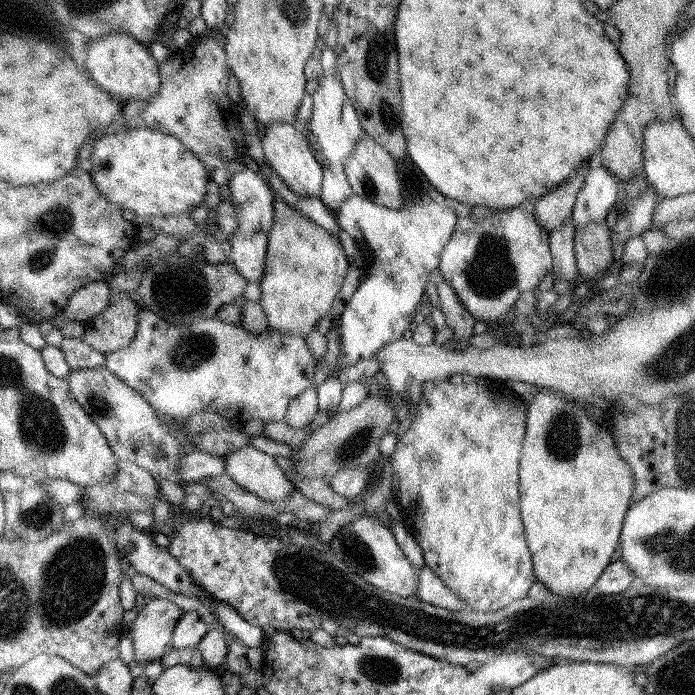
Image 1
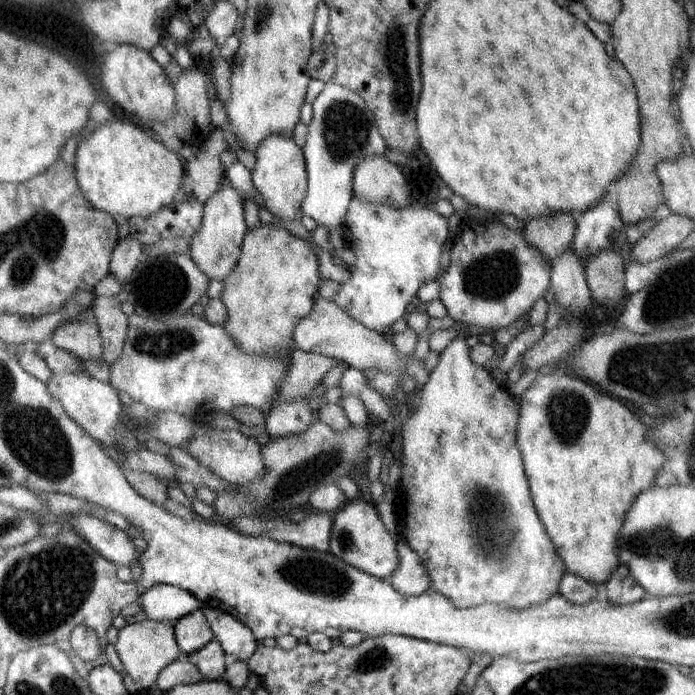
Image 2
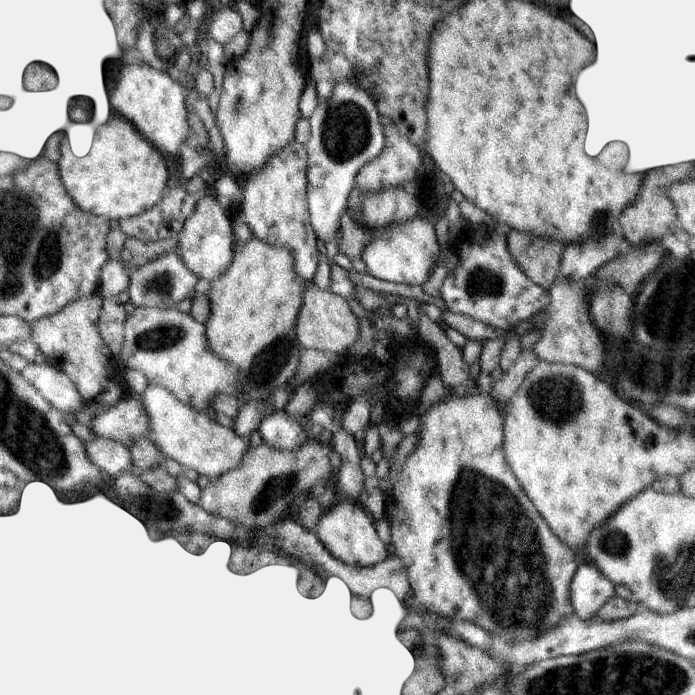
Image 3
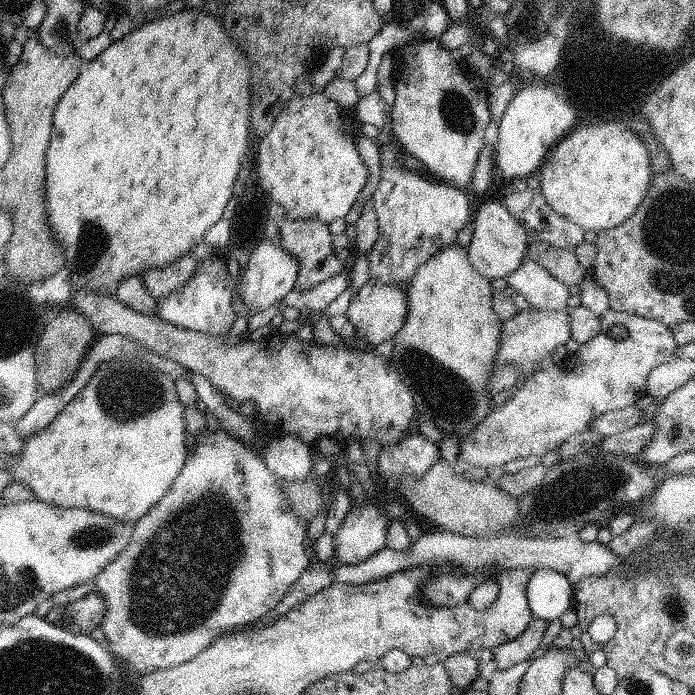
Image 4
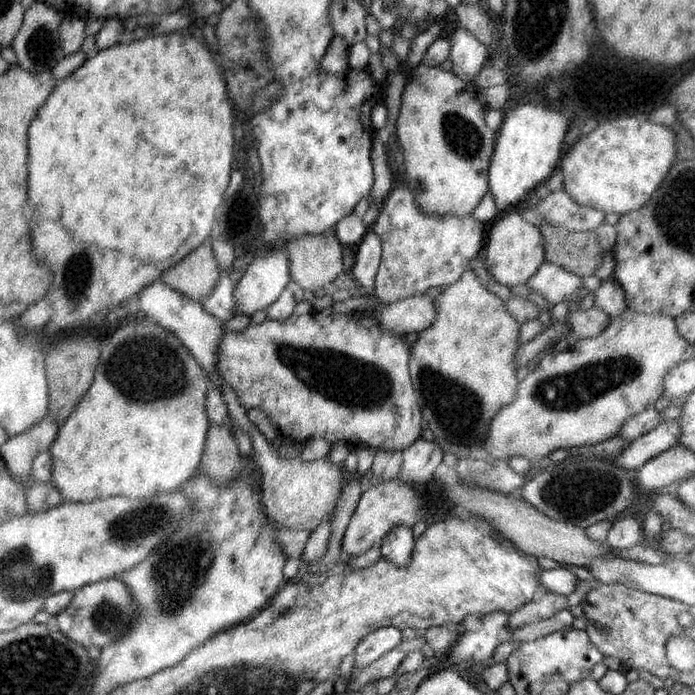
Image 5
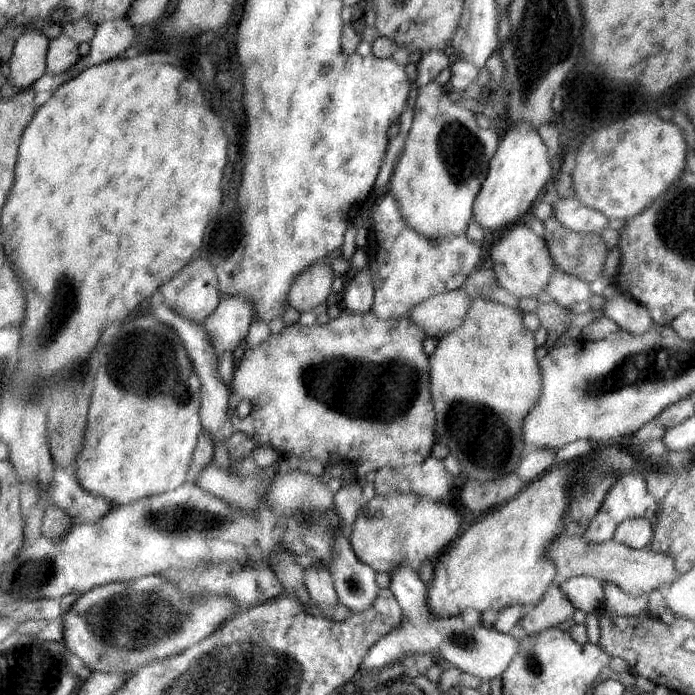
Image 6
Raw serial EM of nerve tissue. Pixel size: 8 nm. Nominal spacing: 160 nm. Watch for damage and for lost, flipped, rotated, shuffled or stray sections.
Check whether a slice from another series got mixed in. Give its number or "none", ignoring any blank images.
none

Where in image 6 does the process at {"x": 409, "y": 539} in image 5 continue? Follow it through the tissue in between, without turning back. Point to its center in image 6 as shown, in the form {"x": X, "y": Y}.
{"x": 484, "y": 653}

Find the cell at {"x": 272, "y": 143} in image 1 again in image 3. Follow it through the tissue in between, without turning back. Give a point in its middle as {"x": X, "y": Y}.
{"x": 275, "y": 206}

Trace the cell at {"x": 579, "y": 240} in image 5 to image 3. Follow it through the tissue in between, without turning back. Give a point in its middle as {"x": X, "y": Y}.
{"x": 135, "y": 253}

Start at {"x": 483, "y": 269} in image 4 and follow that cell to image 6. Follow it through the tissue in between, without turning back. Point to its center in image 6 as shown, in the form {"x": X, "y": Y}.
{"x": 518, "y": 259}

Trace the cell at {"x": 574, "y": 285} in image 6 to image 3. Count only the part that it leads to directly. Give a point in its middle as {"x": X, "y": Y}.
{"x": 165, "y": 282}

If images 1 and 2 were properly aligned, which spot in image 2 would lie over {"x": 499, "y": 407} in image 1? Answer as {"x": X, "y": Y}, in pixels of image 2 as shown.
{"x": 506, "y": 413}

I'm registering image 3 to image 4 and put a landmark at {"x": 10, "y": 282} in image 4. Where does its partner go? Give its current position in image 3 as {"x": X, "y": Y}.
{"x": 684, "y": 273}

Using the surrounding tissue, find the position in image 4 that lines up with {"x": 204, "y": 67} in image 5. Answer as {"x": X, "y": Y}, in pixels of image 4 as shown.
{"x": 206, "y": 67}

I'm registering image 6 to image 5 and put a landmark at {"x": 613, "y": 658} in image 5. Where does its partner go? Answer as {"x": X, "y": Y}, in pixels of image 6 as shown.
{"x": 613, "y": 663}

